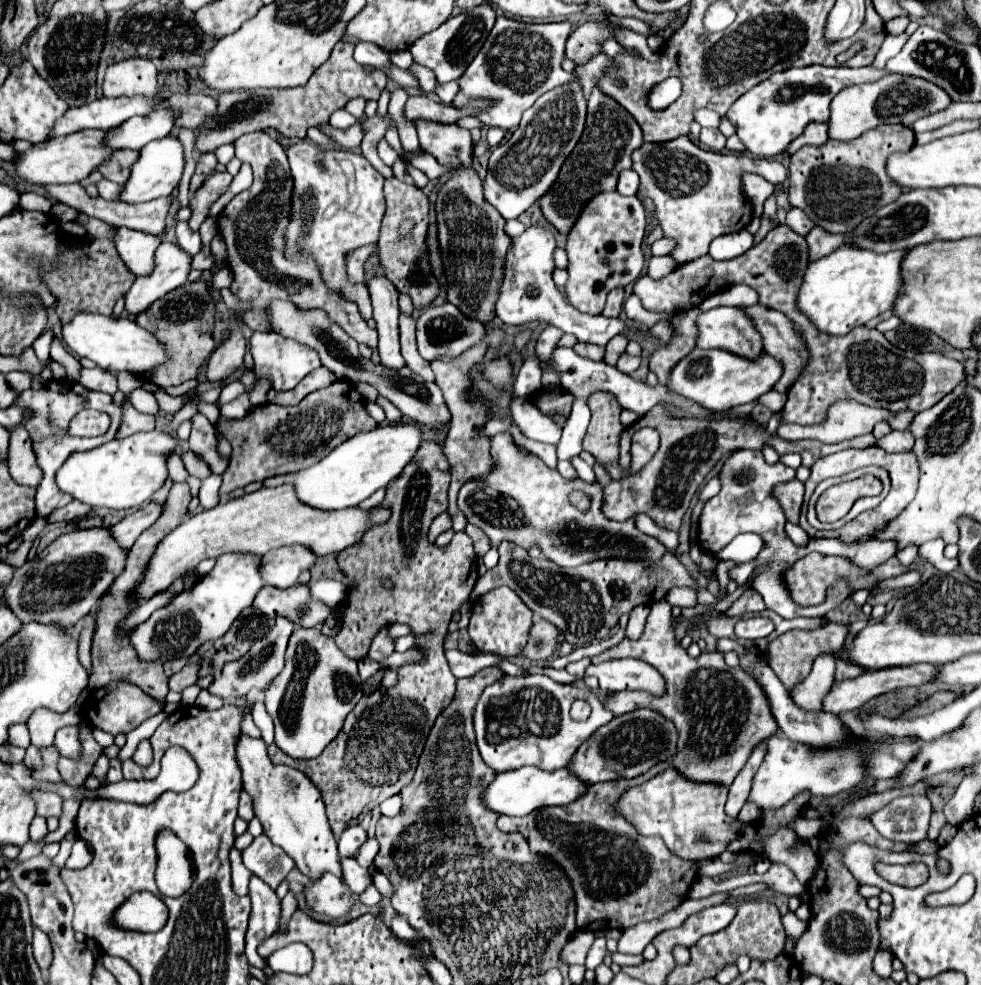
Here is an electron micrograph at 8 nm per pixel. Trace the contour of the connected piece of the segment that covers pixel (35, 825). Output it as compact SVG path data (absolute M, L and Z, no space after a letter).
M35 816L31 822L31 840L41 840L47 834L47 822L45 818Z

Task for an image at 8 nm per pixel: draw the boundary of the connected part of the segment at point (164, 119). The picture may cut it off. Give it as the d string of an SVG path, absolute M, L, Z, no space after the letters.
M155 110L147 116L133 116L125 120L121 126L111 128L103 136L103 144L113 150L129 148L139 150L145 144L165 138L175 124L175 112L167 110Z

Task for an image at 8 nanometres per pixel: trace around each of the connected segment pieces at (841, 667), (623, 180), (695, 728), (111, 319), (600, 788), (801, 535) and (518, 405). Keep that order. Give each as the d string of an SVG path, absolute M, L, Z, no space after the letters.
M837 660L837 674L835 680L847 680L851 676L863 674L863 668L855 668L855 664L847 664L845 660Z
M627 170L621 172L619 176L619 184L617 184L617 192L623 196L635 196L639 190L639 176L635 170Z
M665 598L651 606L645 632L639 640L625 638L619 646L607 650L603 656L595 656L593 662L597 664L615 658L639 658L651 664L665 678L667 690L663 696L653 696L641 690L625 690L609 696L603 706L615 716L639 708L651 708L671 720L679 732L677 754L671 758L671 762L673 768L691 782L719 784L729 788L739 770L745 766L753 748L777 732L775 718L767 708L767 698L763 696L759 684L755 684L751 676L747 678L747 672L743 672L739 666L729 668L719 652L701 654L699 658L691 658L685 652L685 648L675 640L671 606Z
M79 312L69 322L63 322L61 340L77 356L85 356L85 358L93 360L99 368L111 370L111 372L113 370L117 370L117 372L127 370L131 374L137 374L137 372L145 372L149 368L155 368L155 364L163 364L163 360L167 360L167 354L163 352L163 346L157 344L155 336L151 336L151 332L139 328L129 318Z
M659 762L637 778L589 784L587 792L567 806L541 808L523 818L499 816L499 828L521 832L533 852L547 854L565 868L577 896L579 930L627 930L635 922L659 918L683 902L693 878L697 878L697 862L669 854L663 840L639 836L623 816L613 812L615 798L627 788L643 784L645 776L653 778L665 768L667 762Z
M787 522L785 528L787 528L787 536L793 540L793 544L797 544L797 546L807 546L809 544L811 536L801 526L795 526L795 524Z
M525 398L513 400L511 402L511 414L527 438L547 442L553 446L559 444L561 426L555 424L551 418L543 416L529 400L525 400Z

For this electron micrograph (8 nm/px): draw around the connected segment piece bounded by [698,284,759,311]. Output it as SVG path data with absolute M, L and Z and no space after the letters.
M735 284L722 292L705 297L699 304L702 311L707 311L719 306L752 306L759 302L759 294L749 288L747 284Z

